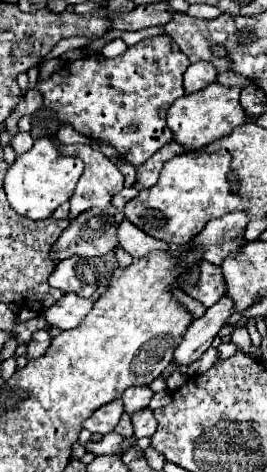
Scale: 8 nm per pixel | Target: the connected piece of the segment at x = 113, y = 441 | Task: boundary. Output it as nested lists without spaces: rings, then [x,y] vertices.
[[[109,432],[103,436],[101,442],[87,442],[85,444],[85,450],[95,454],[95,456],[101,456],[101,454],[117,454],[119,452],[119,446],[123,442],[123,436],[119,436],[117,432]]]

